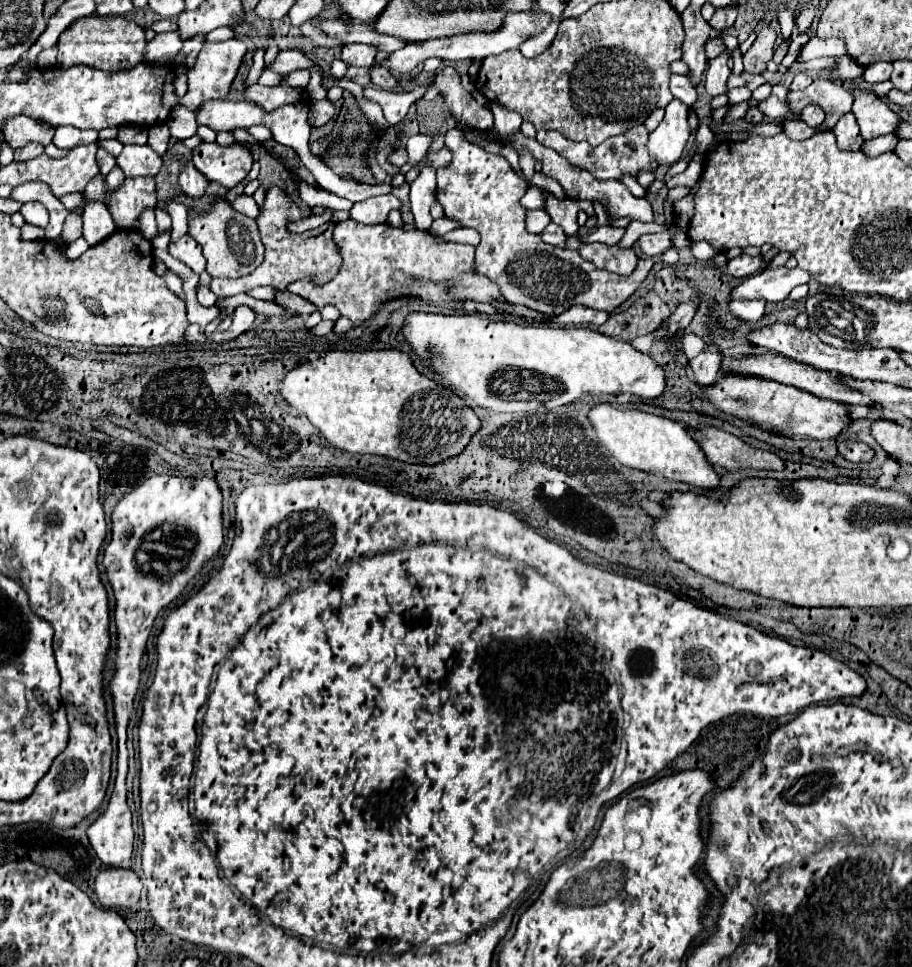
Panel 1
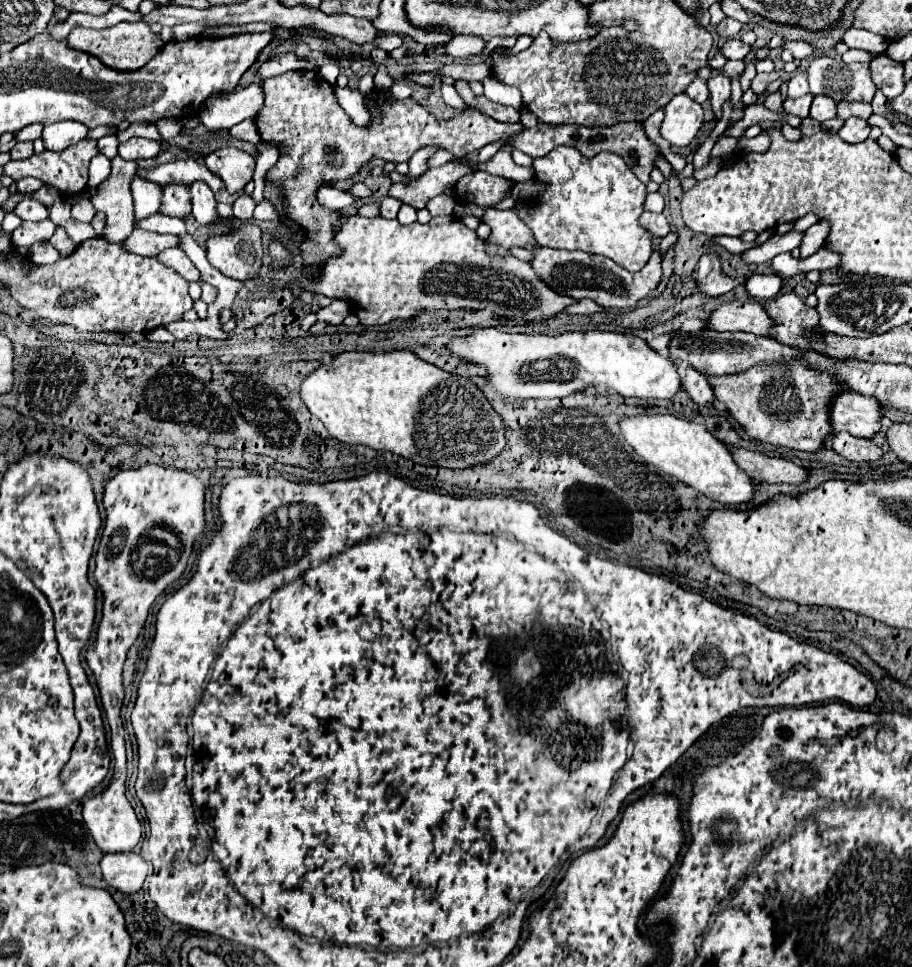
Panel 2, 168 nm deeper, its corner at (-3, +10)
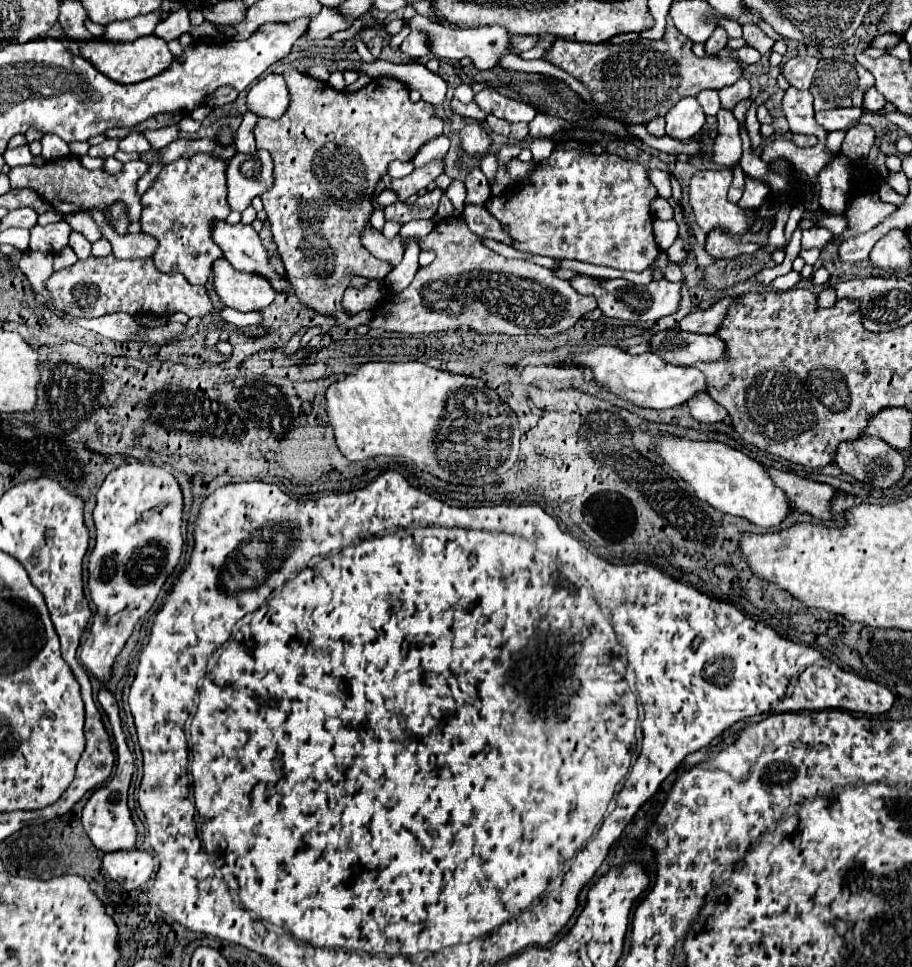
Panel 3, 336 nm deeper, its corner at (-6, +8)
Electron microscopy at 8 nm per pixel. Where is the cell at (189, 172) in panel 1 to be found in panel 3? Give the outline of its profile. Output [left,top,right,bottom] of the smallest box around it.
[212,220,288,292]

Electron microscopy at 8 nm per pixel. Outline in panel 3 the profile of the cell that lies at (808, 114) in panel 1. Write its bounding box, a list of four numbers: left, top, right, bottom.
[816,108,862,132]

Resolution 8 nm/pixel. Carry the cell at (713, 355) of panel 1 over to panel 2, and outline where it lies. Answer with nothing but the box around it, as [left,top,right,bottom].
[683,368,715,406]

